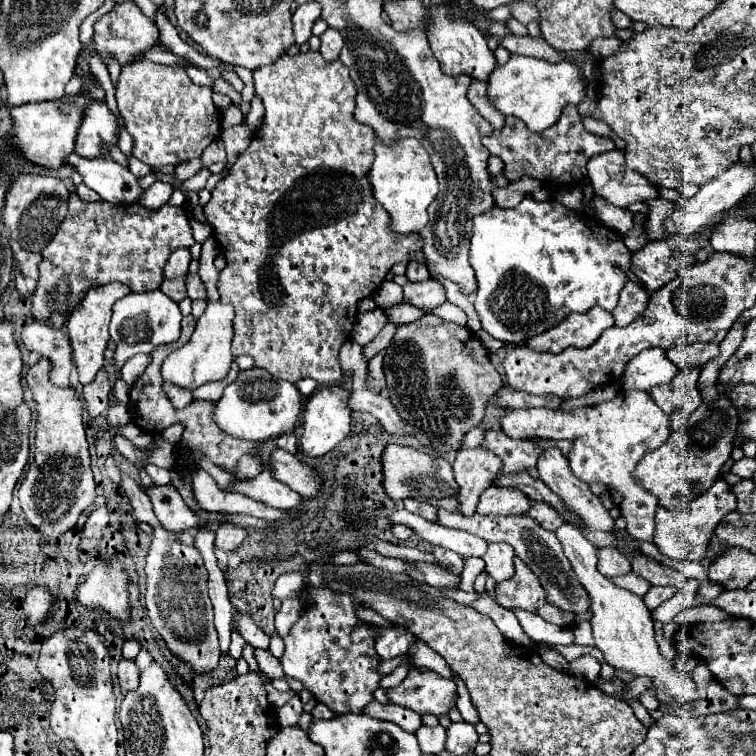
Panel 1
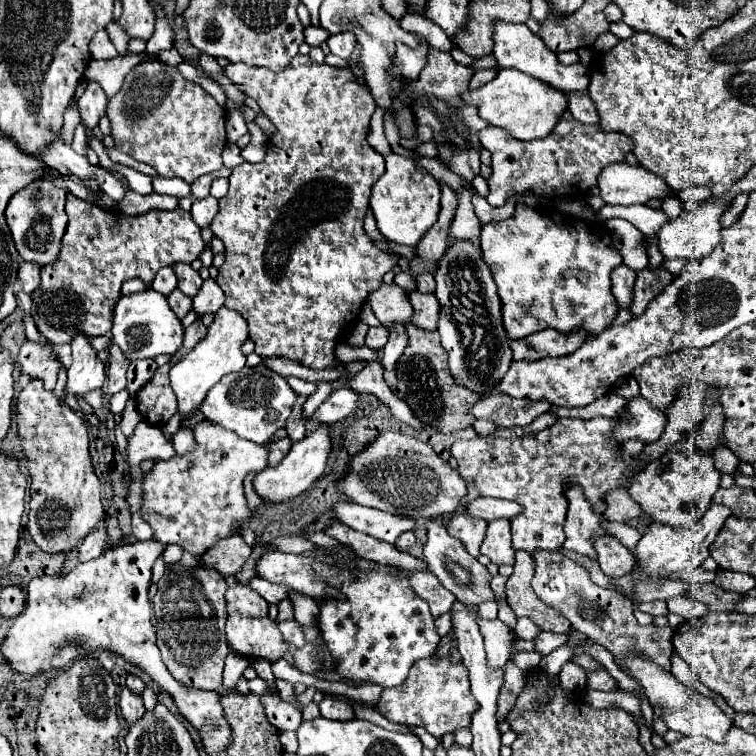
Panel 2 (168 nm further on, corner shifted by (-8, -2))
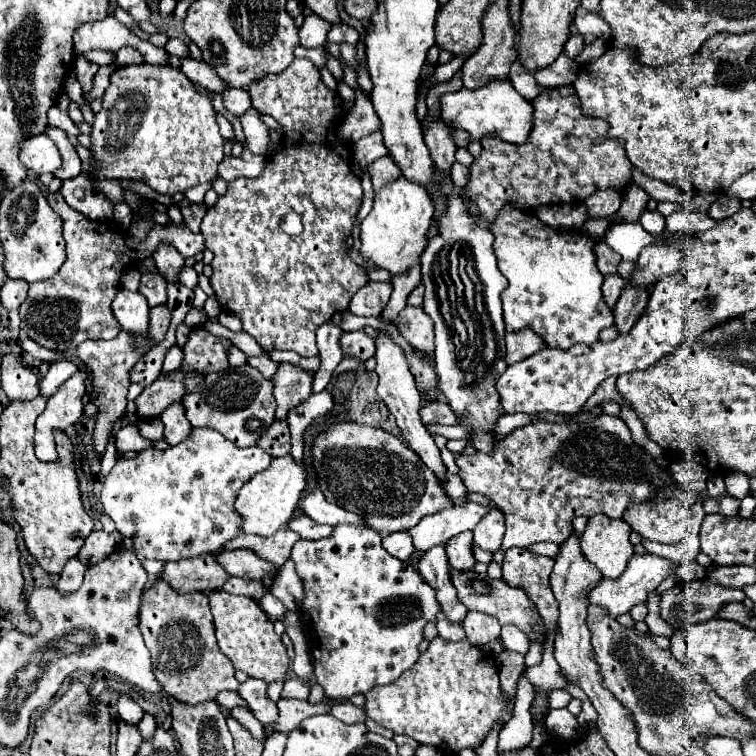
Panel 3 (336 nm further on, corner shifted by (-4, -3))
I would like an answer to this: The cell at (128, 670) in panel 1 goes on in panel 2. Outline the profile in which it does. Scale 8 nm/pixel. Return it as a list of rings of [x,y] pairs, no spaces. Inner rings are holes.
[[[125,687],[121,691],[121,695],[119,695],[119,707],[121,707],[121,715],[127,721],[127,725],[131,725],[133,721],[137,721],[145,713],[141,693],[131,691],[129,687]]]

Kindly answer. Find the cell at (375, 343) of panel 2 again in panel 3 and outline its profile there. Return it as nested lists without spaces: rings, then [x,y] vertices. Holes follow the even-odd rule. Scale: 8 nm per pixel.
[[[363,330],[343,332],[341,338],[339,338],[339,346],[343,350],[343,356],[357,358],[361,362],[369,360],[375,354],[375,342]]]

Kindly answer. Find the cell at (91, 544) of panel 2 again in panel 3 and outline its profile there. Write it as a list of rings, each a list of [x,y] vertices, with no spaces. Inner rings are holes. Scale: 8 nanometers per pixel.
[[[71,558],[57,582],[57,590],[61,590],[61,594],[71,594],[73,590],[77,590],[83,582],[83,574],[85,574],[85,566],[77,560],[77,558]]]

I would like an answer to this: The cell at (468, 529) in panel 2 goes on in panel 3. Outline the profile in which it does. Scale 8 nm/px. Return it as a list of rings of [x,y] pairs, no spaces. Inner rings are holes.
[[[461,532],[447,542],[447,554],[449,554],[451,568],[455,568],[457,572],[469,572],[473,568],[475,558],[473,558],[471,546],[473,546],[471,532]]]

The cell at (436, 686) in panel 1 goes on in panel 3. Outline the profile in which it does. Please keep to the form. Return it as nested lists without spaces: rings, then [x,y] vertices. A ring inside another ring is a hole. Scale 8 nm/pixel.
[[[441,636],[429,642],[429,648],[425,650],[425,654],[421,654],[419,660],[413,664],[413,668],[405,670],[405,674],[401,674],[397,682],[389,686],[377,686],[365,692],[363,696],[365,696],[367,716],[375,720],[379,726],[393,730],[395,734],[407,734],[419,744],[435,746],[449,754],[457,754],[465,748],[477,750],[497,722],[505,726],[513,716],[513,712],[509,710],[509,704],[505,702],[505,694],[501,690],[499,666],[495,656],[485,654],[469,640],[447,642]]]

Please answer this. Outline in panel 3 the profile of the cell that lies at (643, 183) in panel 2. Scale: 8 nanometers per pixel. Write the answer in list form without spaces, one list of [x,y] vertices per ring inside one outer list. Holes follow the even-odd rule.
[[[601,190],[601,192],[595,192],[593,196],[585,198],[583,204],[587,208],[589,218],[609,218],[619,210],[621,200],[623,200],[623,196],[619,192]]]

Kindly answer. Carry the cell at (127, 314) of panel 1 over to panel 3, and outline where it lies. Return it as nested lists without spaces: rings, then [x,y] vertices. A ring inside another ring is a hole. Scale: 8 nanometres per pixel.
[[[119,290],[115,300],[111,302],[111,310],[115,318],[119,320],[121,328],[131,332],[137,342],[141,342],[141,336],[147,336],[149,328],[149,306],[145,296],[139,292],[125,292]]]

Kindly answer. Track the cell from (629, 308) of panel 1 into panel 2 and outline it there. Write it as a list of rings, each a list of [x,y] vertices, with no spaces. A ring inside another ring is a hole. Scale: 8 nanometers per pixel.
[[[621,265],[617,267],[613,273],[611,273],[611,279],[613,279],[613,295],[619,303],[621,309],[627,309],[629,311],[629,305],[633,301],[633,285],[635,285],[635,271],[631,271],[627,265]]]

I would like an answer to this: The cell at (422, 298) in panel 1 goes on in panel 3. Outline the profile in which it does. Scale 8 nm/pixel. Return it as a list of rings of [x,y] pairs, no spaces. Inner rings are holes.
[[[407,306],[401,310],[401,314],[393,322],[397,330],[401,330],[401,336],[419,352],[425,356],[433,354],[433,322],[431,318],[423,312],[423,308],[413,308]]]

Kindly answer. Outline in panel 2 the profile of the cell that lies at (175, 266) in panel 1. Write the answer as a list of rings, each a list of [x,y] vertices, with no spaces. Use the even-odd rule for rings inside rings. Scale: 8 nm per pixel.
[[[165,267],[161,269],[155,279],[153,279],[153,285],[151,285],[157,293],[163,293],[165,297],[177,287],[177,275],[173,273],[173,267]]]

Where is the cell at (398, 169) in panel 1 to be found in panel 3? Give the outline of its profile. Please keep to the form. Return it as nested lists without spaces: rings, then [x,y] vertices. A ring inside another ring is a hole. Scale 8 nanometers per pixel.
[[[403,176],[387,184],[375,196],[375,204],[369,216],[361,222],[361,256],[387,270],[391,276],[407,272],[409,268],[419,264],[419,256],[427,246],[427,232],[431,228],[433,212],[435,206],[423,186],[409,182]]]

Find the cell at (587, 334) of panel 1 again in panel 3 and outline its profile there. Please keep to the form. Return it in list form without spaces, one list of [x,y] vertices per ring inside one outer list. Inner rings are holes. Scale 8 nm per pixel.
[[[533,330],[507,332],[505,342],[507,342],[507,354],[505,354],[507,364],[521,362],[521,360],[529,358],[531,354],[535,354],[537,350],[545,348],[545,342],[541,338],[537,338],[537,334],[533,334]]]

